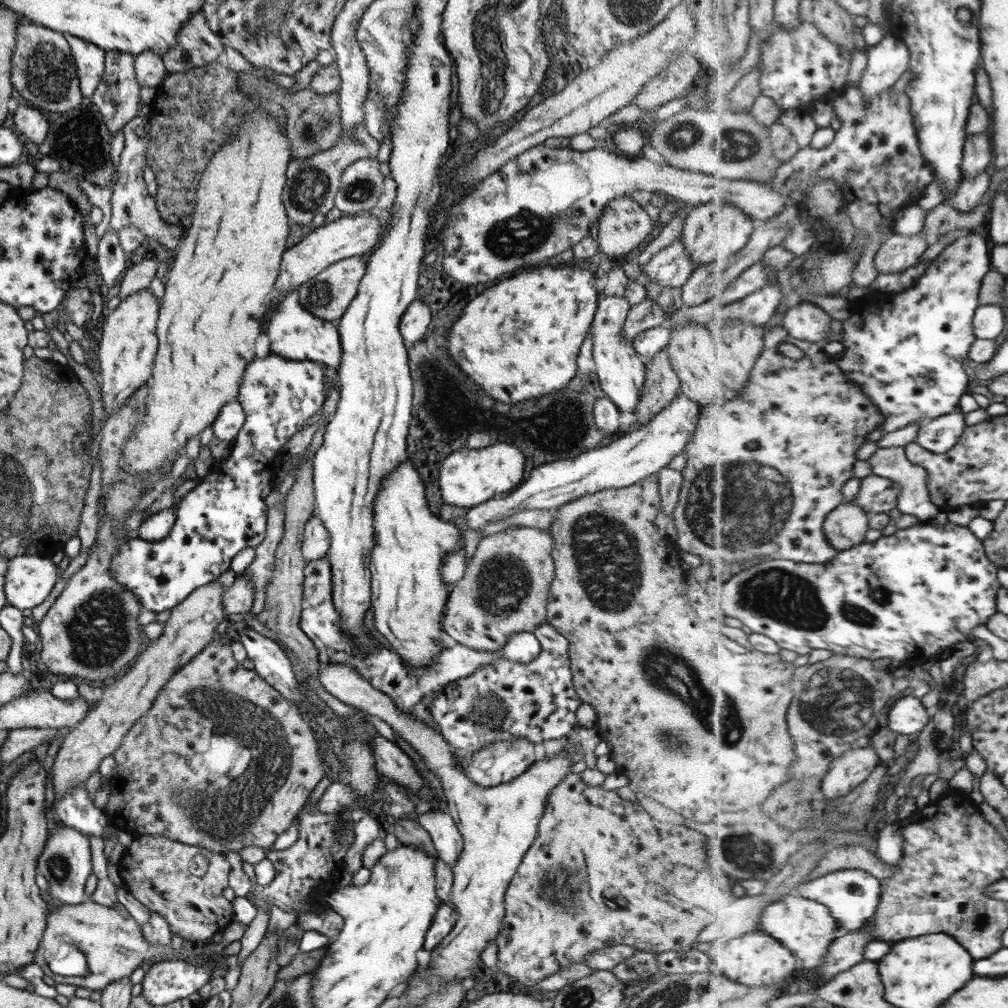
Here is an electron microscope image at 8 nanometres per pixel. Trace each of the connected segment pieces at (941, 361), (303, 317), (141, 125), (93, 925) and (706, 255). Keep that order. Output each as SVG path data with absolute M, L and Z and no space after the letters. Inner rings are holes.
M969 233L967 235L960 235L957 239L951 242L948 247L930 263L930 267L926 274L924 274L914 286L907 289L905 292L887 294L885 302L881 304L881 310L875 314L875 312L869 312L869 314L863 314L863 316L853 316L852 314L842 322L843 339L840 341L843 344L843 352L837 356L829 356L832 361L837 361L840 367L846 372L849 380L857 383L860 387L863 387L864 393L882 410L882 413L886 414L886 419L883 424L880 424L878 430L883 430L885 434L887 432L895 432L899 428L905 428L913 422L919 422L919 426L923 426L925 422L932 421L943 415L953 413L955 406L959 406L961 397L969 392L969 376L967 372L963 370L963 362L968 362L971 366L971 350L972 344L976 342L977 335L975 333L974 316L977 308L980 304L981 287L983 284L983 278L993 268L992 255L989 251L989 243L981 236L981 234Z
M294 288L291 292L286 292L286 295L276 304L276 306L268 306L268 312L262 314L263 333L269 337L269 352L275 353L281 358L287 360L311 361L320 364L329 372L334 372L340 363L340 340L335 323L325 323L323 320L317 319L309 314L298 301L297 290Z
M149 116L138 117L128 120L124 124L123 138L124 147L119 155L119 166L117 169L117 182L113 184L110 196L110 220L109 228L117 232L121 227L132 225L139 229L146 237L152 238L167 250L174 250L180 242L182 228L180 224L172 225L166 223L156 209L154 198L147 193L142 172L145 166L146 157L144 156L145 147L149 142Z
M85 900L76 905L48 906L45 917L45 928L40 938L39 946L34 952L33 964L41 968L45 976L49 976L59 984L73 984L73 986L89 988L89 990L101 990L107 984L123 977L129 977L141 962L146 962L153 956L161 956L174 950L167 946L149 944L142 937L140 927L129 917L123 917L113 907L103 906L93 901ZM61 942L69 942L71 950L79 950L85 956L87 962L87 976L57 976L49 972L45 956L47 952L55 952Z
M715 200L694 207L689 206L686 211L679 239L696 267L711 260L725 260L731 254L745 248L757 225L750 214L727 200Z

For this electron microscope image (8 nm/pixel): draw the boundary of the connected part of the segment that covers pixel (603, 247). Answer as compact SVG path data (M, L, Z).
M629 196L621 197L619 199L613 199L610 203L607 203L604 206L604 210L601 211L601 214L598 216L598 224L597 224L597 239L596 243L598 246L598 250L605 253L608 258L621 260L628 256L628 252L633 250L637 244L641 244L649 233L651 232L651 228L653 228L653 223L649 219L649 216L645 211L643 211L642 207L639 206L633 199Z

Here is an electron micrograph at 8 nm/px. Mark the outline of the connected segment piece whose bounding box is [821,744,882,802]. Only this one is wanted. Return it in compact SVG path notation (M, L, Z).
M873 745L858 746L838 756L821 784L825 800L847 797L882 765Z

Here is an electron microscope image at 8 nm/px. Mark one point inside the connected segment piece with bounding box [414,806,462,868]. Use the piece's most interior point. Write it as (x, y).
(446, 839)

